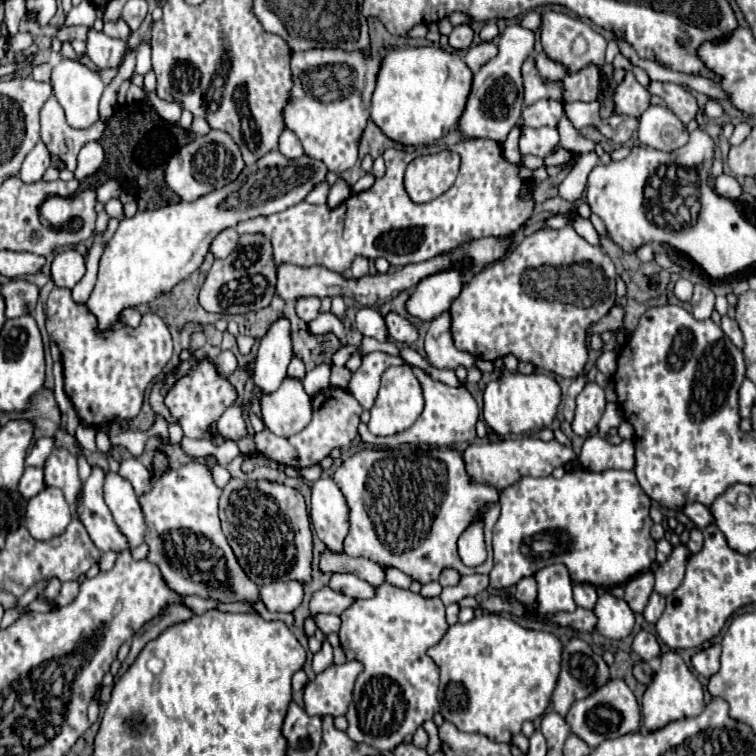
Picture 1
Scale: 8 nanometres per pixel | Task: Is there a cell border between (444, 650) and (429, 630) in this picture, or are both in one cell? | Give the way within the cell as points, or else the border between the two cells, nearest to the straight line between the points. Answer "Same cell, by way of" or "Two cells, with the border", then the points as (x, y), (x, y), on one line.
Two cells, with the border (439, 712), (439, 702), (437, 699), (439, 671), (437, 664), (433, 663), (427, 651), (442, 640), (449, 626)

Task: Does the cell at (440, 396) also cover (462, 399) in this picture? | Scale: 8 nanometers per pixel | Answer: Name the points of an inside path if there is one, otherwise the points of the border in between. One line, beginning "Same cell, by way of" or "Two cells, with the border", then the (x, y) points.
Same cell, by way of (450, 408)

